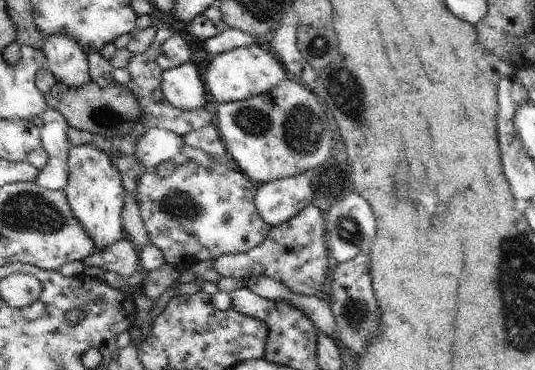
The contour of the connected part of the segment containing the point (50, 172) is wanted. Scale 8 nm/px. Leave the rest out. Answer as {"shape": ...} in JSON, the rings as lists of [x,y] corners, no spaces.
{"shape":[[[47,108],[41,119],[41,147],[47,152],[48,160],[34,183],[48,191],[64,190],[68,180],[67,158],[72,149],[67,135],[70,125],[56,109]]]}

